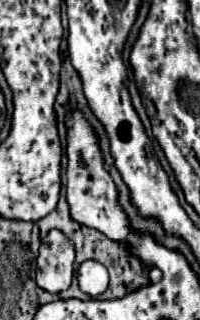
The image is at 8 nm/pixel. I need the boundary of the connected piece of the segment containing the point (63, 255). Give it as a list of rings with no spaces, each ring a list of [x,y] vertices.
[[[52,229],[40,245],[36,261],[36,283],[48,293],[60,293],[70,287],[74,273],[74,247],[62,231]]]

